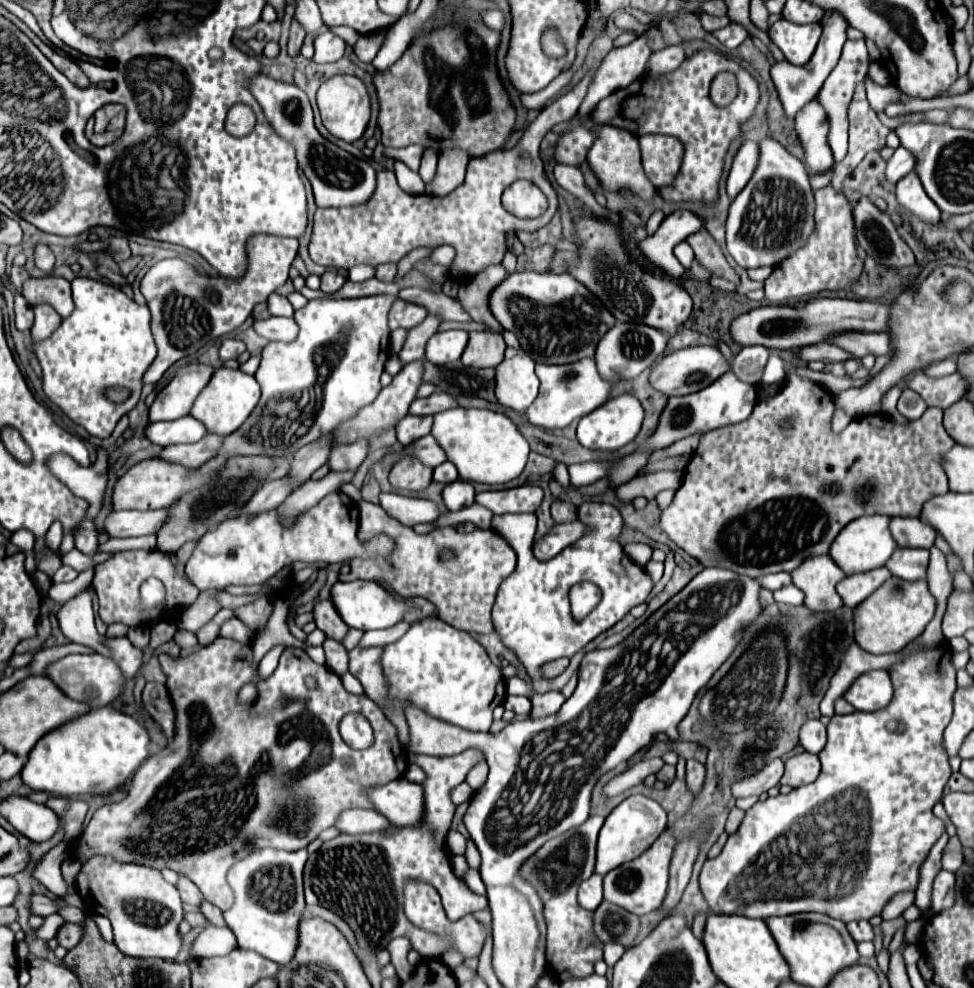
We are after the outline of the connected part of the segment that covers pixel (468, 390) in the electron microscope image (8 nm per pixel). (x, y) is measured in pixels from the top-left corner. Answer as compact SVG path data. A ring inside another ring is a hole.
M424 360L422 380L434 384L438 392L452 396L476 396L488 402L496 402L494 368L464 368L460 360L436 366Z

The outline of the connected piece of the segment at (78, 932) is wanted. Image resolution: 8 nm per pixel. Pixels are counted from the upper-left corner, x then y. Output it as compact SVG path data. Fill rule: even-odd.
M62 924L58 934L56 934L56 940L60 946L64 946L66 950L74 948L82 938L82 928L78 924Z

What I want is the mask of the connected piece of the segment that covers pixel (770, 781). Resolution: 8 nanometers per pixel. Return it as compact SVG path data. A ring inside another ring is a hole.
M780 758L772 760L760 772L756 772L754 776L748 776L748 778L736 782L732 786L732 794L734 794L734 798L760 796L760 794L768 792L772 786L778 786L782 774L784 774L784 762Z

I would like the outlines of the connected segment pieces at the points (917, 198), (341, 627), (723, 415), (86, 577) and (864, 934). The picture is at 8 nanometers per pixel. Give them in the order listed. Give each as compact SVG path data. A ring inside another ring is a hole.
M910 172L896 184L896 198L902 208L910 210L912 214L920 216L922 220L938 222L940 210L938 210L938 206L934 206L934 202L930 202L930 198L926 198L926 192L922 188L918 174Z
M322 600L322 602L316 604L314 622L328 638L332 638L336 642L342 642L346 638L346 634L348 634L348 626L338 616L338 612L334 610L334 604L330 600Z
M732 372L722 374L722 378L718 378L716 382L712 382L708 388L688 394L688 396L674 396L668 400L668 406L664 408L662 416L660 416L660 424L656 428L656 432L640 446L642 450L648 448L666 448L670 444L674 444L676 440L682 440L690 434L696 432L708 432L714 428L722 428L734 422L742 422L752 414L752 408L758 402L758 394L756 388L750 384L740 382L738 378L734 378Z
M86 570L86 572L78 574L78 578L72 580L72 582L68 582L68 584L52 583L47 596L54 604L64 604L66 600L70 600L72 596L76 596L78 592L86 590L86 586L90 586L90 582L92 582L92 576L94 576L94 572Z
M858 920L858 922L850 922L846 924L850 936L856 940L856 942L864 942L864 940L872 940L874 938L874 932L872 932L872 926L866 922L866 920Z

